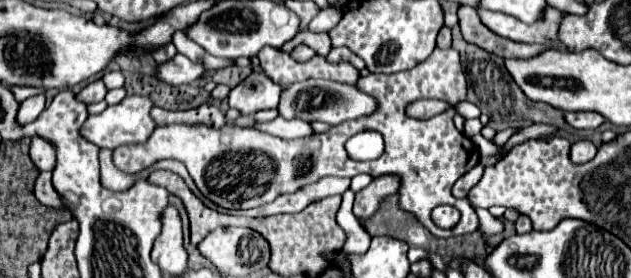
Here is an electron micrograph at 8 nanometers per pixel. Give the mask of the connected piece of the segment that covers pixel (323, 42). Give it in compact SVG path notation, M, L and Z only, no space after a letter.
M308 30L297 34L291 41L285 43L281 50L291 53L299 44L306 44L322 56L327 56L331 50L331 40L327 32L313 33Z

